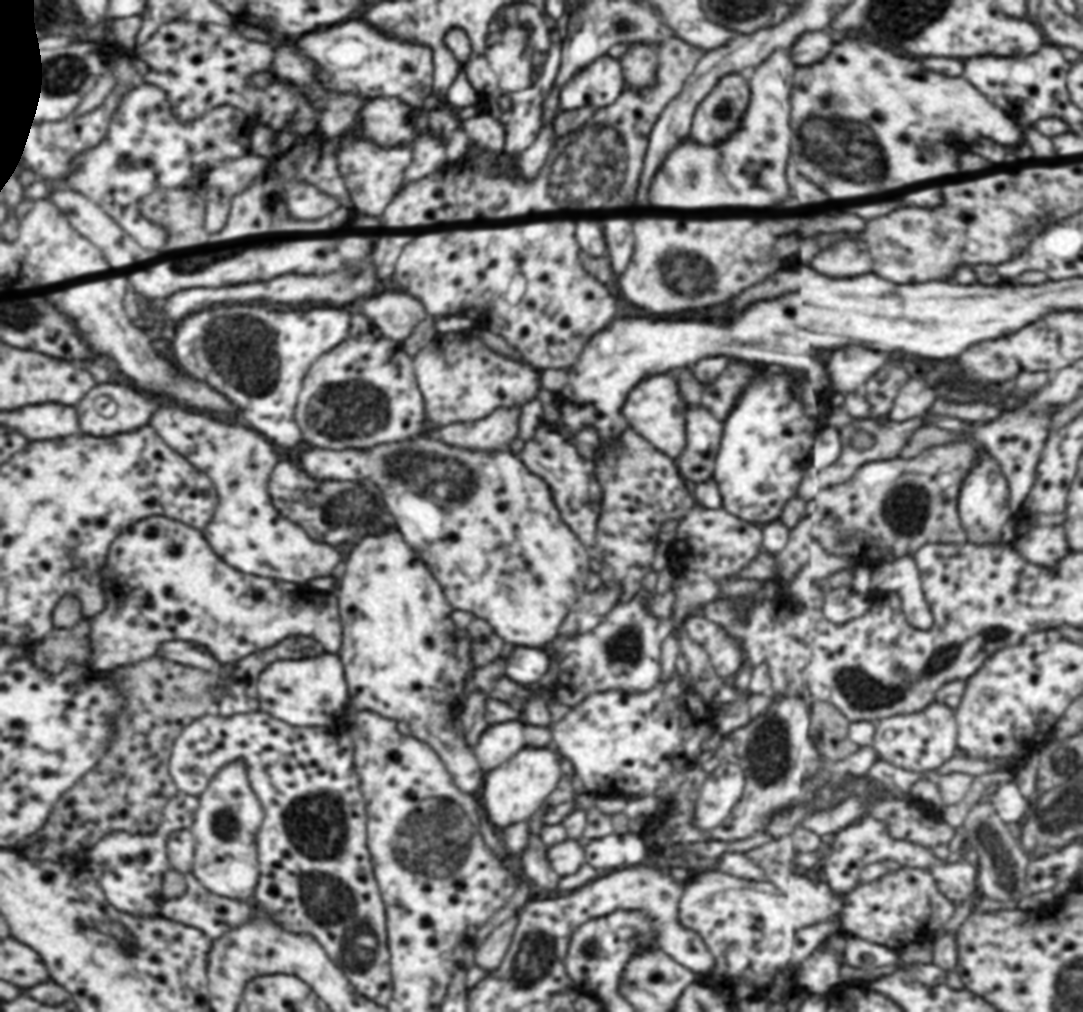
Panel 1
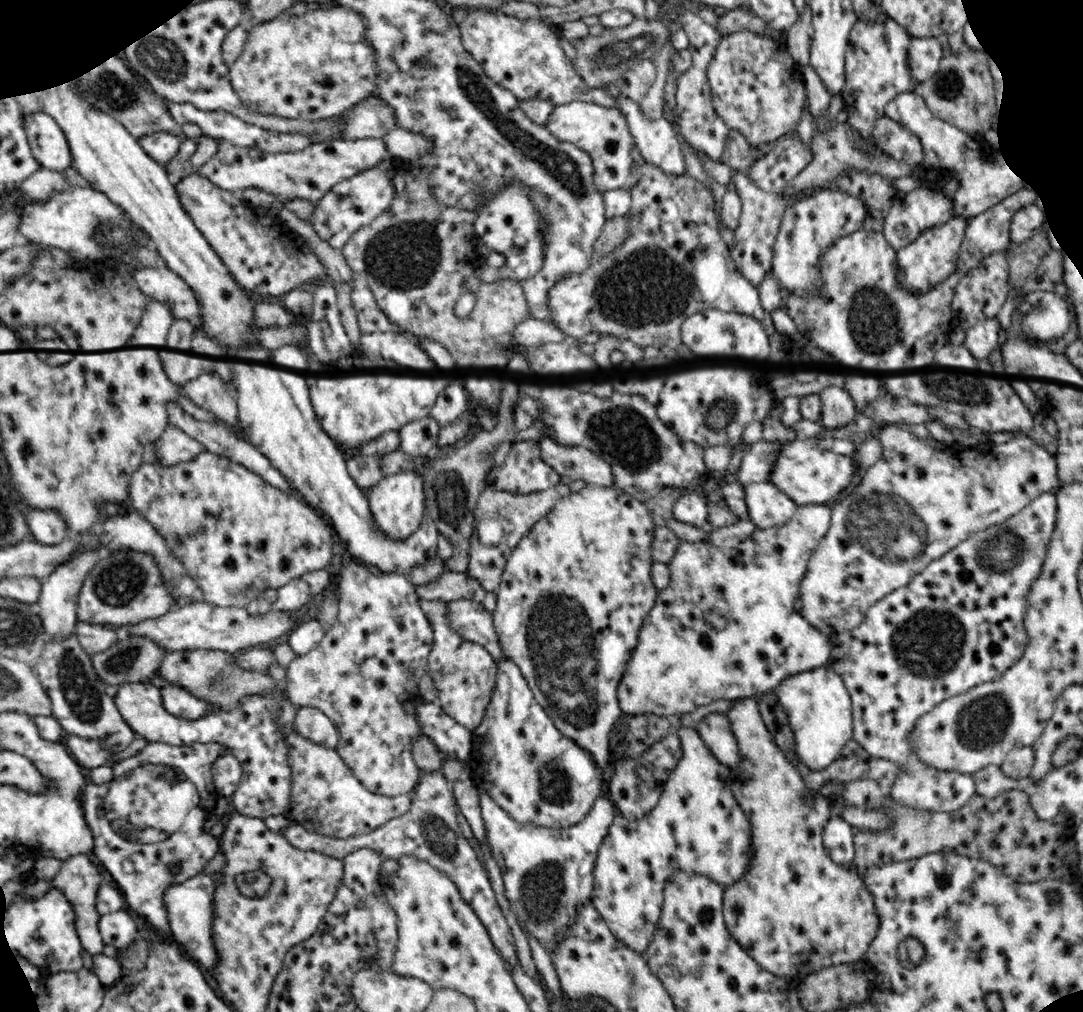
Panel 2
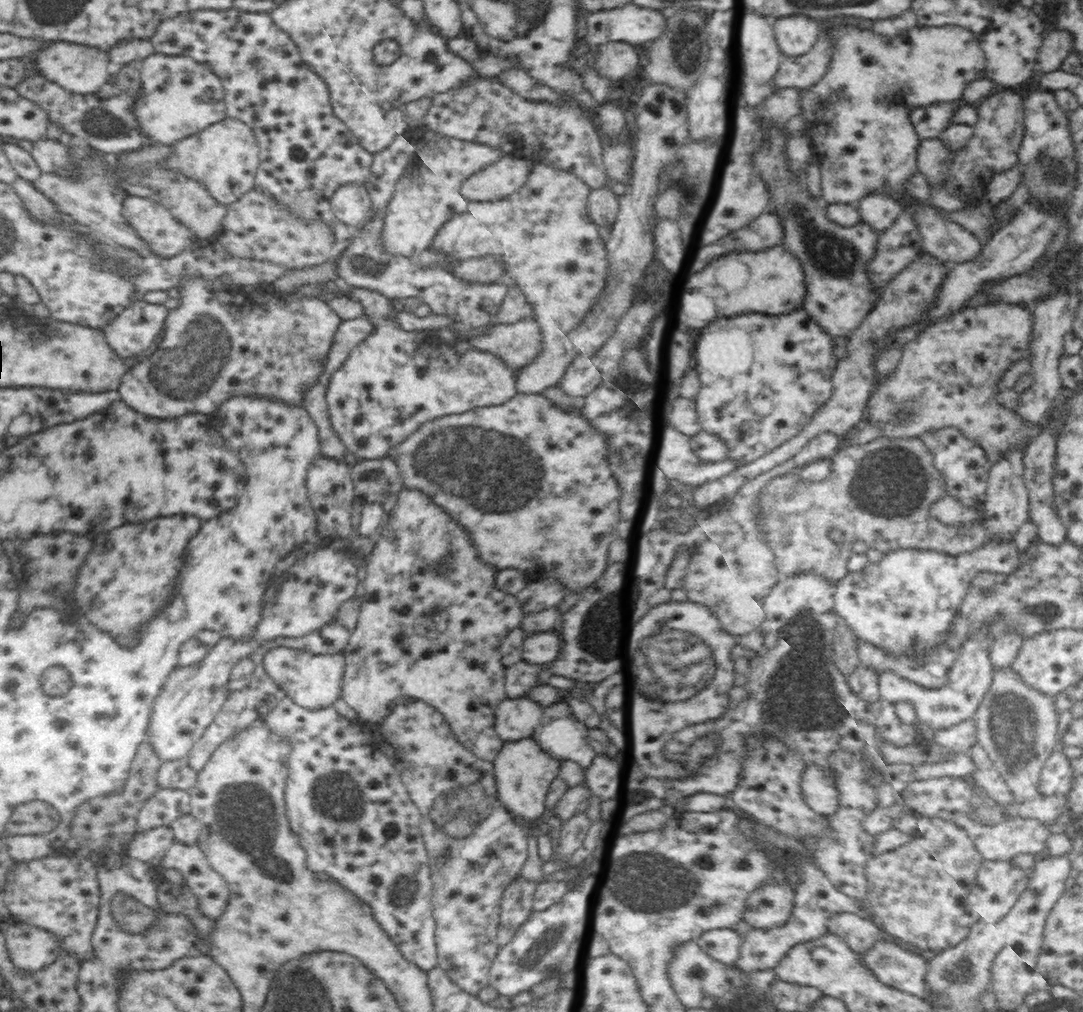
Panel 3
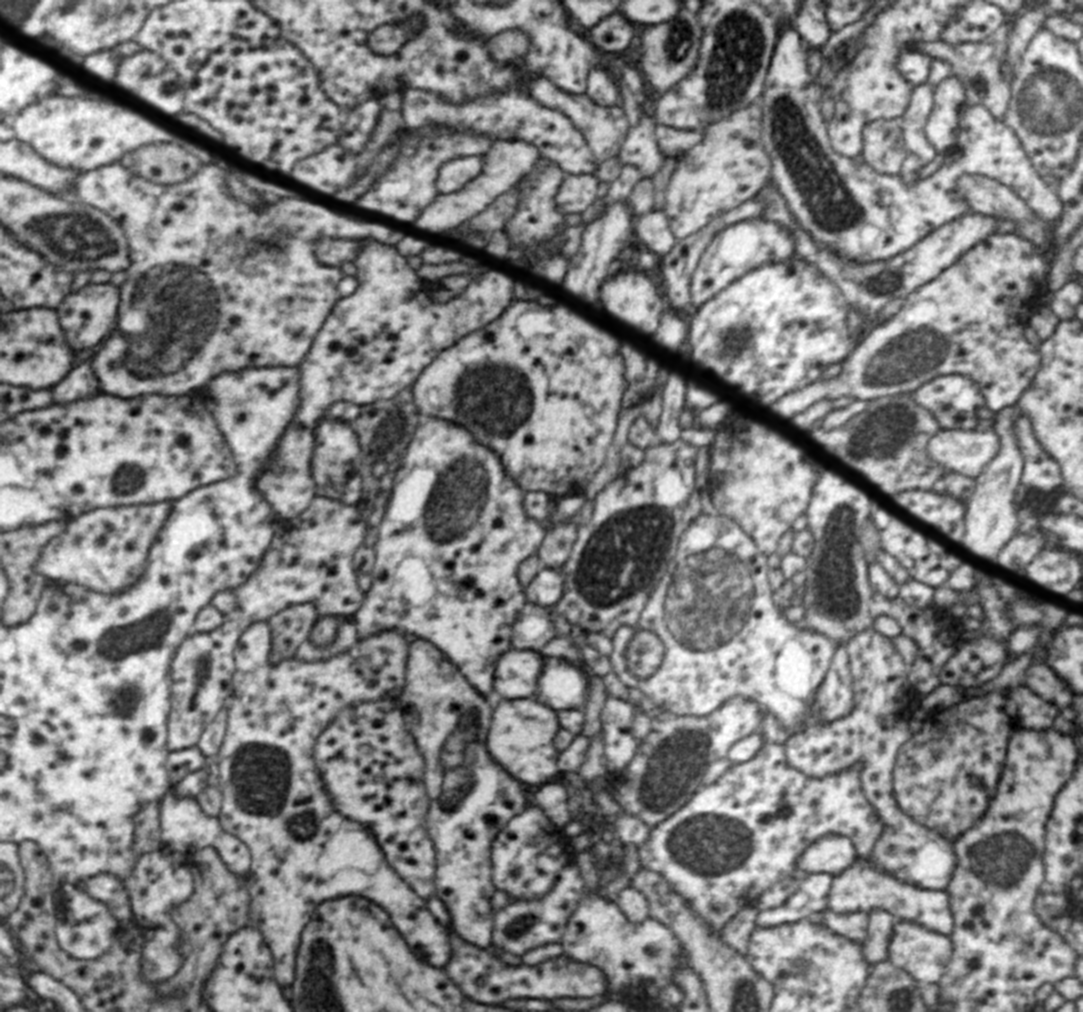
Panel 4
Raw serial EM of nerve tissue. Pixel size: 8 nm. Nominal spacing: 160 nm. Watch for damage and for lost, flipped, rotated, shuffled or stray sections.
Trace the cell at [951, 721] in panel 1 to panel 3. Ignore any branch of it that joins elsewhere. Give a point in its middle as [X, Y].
[969, 681]

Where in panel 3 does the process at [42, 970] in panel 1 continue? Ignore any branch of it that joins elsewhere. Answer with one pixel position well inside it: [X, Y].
[30, 948]

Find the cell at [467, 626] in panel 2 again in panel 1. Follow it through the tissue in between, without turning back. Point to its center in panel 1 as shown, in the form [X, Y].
[500, 430]

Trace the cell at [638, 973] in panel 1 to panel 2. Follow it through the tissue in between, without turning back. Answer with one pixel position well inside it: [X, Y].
[927, 260]

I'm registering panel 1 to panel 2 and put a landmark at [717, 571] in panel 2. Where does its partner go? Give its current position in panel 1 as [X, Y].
[453, 658]

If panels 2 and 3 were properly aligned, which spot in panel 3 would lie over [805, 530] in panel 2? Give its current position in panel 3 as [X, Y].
[483, 743]

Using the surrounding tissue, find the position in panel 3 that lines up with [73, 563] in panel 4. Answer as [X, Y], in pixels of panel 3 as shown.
[76, 572]

